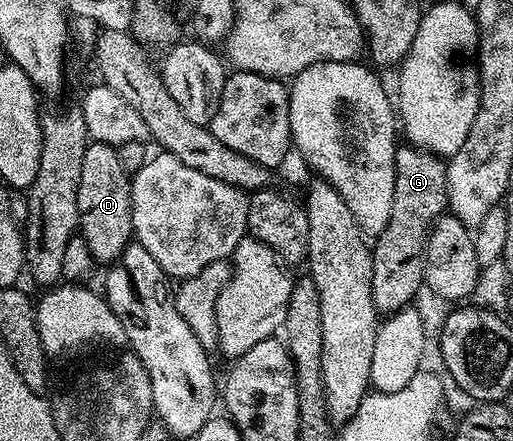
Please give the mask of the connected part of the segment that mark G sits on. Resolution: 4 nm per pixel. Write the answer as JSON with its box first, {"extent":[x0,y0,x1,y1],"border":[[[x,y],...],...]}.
{"extent":[371,144,449,315],"border":[[[402,144],[395,155],[395,199],[391,199],[391,219],[387,227],[376,234],[371,245],[371,299],[378,314],[388,315],[406,308],[425,283],[425,244],[429,230],[437,218],[446,212],[449,204],[446,162],[418,149],[416,145]]]}

